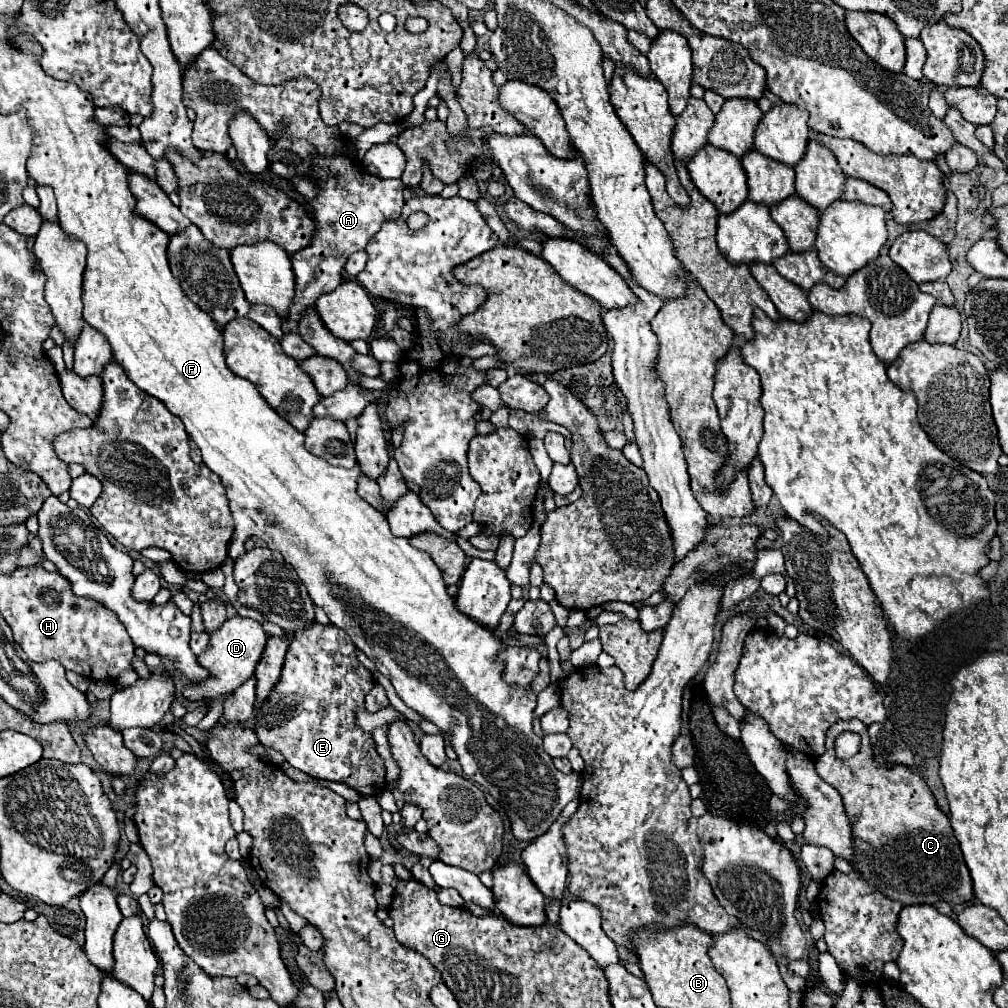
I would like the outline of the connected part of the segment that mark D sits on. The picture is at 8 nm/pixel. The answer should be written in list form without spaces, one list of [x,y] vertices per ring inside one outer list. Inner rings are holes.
[[[233,616],[225,620],[221,628],[217,628],[217,632],[209,634],[209,646],[197,656],[197,662],[201,662],[201,666],[205,666],[205,670],[209,670],[213,678],[209,678],[209,682],[195,682],[183,688],[181,696],[189,702],[201,702],[201,700],[215,700],[231,694],[237,686],[241,686],[247,678],[253,676],[255,666],[261,660],[265,642],[267,642],[267,636],[259,622],[243,616]]]

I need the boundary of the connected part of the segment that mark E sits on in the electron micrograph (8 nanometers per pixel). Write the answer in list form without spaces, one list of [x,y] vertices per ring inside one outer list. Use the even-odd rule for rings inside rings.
[[[313,624],[297,630],[289,644],[281,678],[265,704],[255,710],[255,734],[259,742],[285,756],[285,760],[311,778],[343,782],[361,796],[379,796],[385,790],[385,762],[375,750],[375,740],[355,722],[357,708],[363,708],[365,694],[373,688],[373,674],[357,660],[355,644],[333,624]]]

